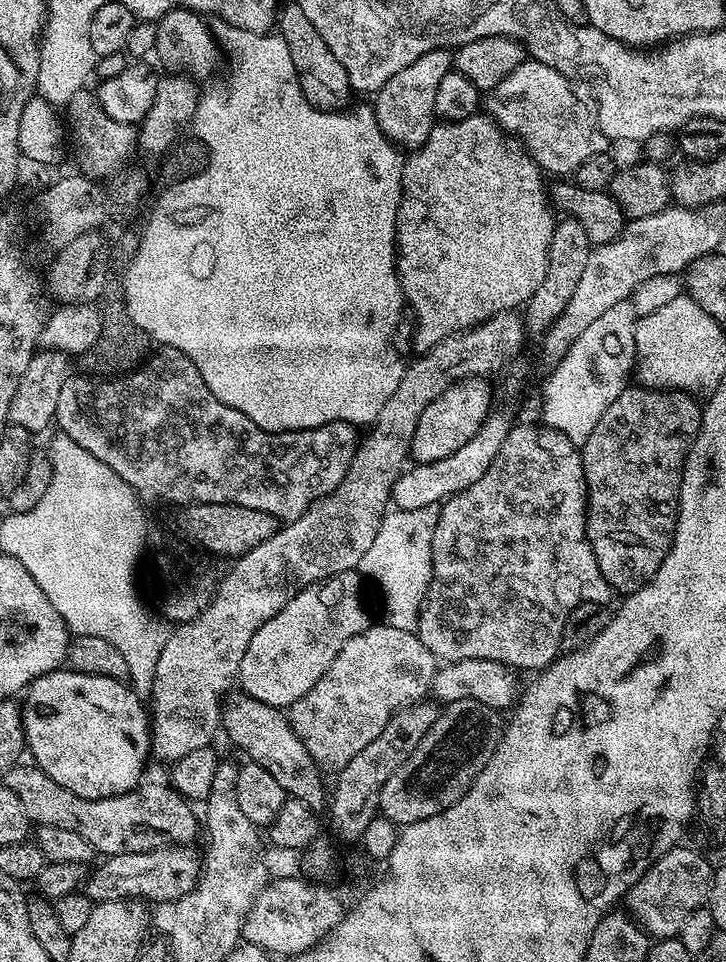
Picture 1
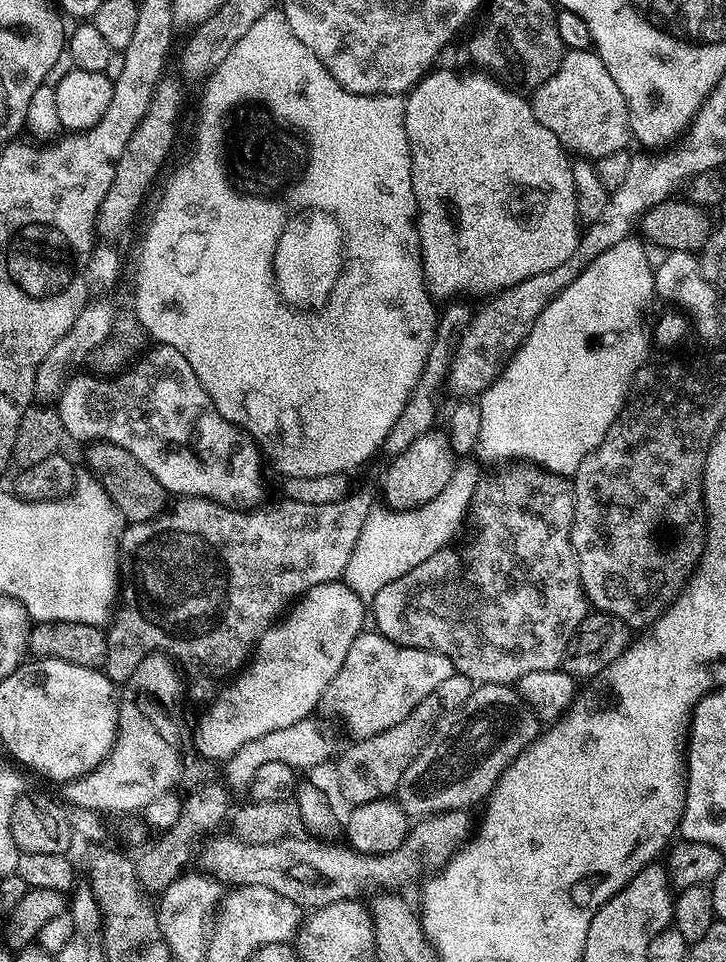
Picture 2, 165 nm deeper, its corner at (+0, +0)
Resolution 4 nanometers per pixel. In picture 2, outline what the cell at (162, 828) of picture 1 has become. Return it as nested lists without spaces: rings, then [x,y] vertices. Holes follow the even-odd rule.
[[[467,811],[439,812],[437,816],[417,819],[408,829],[408,837],[398,850],[381,856],[358,852],[351,846],[334,848],[316,838],[300,840],[299,835],[278,842],[247,844],[235,835],[213,835],[205,839],[200,852],[199,871],[220,881],[224,886],[266,886],[282,898],[290,898],[301,910],[325,908],[339,900],[354,900],[367,888],[400,890],[418,876],[435,873],[456,855],[461,844],[469,837],[474,820]]]

